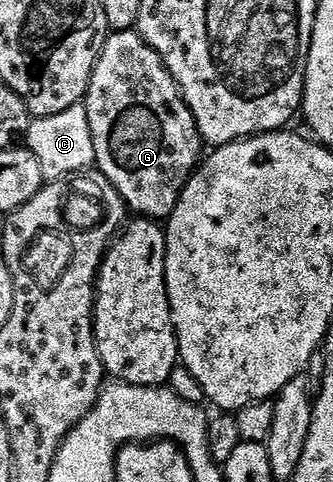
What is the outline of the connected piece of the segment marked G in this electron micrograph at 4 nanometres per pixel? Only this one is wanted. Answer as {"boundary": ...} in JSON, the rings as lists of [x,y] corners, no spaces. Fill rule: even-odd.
{"boundary":[[[127,30],[124,32],[111,31],[106,37],[106,43],[102,46],[102,51],[98,54],[98,60],[94,63],[94,72],[90,76],[90,87],[86,89],[84,97],[86,114],[88,116],[88,126],[92,142],[94,143],[94,163],[97,171],[102,171],[101,175],[108,181],[109,187],[115,188],[126,202],[127,209],[131,213],[137,214],[142,218],[166,218],[173,212],[178,204],[178,198],[182,193],[190,177],[194,175],[200,161],[203,159],[204,141],[198,132],[198,127],[194,121],[194,116],[190,112],[190,107],[182,99],[182,92],[178,88],[177,82],[166,68],[166,61],[155,48],[149,48],[146,39],[138,35],[137,31]]]}

